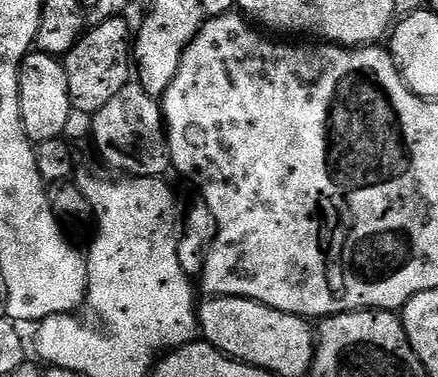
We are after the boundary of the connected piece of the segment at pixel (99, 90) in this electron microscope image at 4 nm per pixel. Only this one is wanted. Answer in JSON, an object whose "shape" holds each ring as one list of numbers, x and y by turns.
{"shape":[[115,16,101,24,91,25,81,36,78,43,63,57,62,63,66,70,66,82,70,82,70,102,77,113,88,112,94,114,118,94,133,79,134,76,134,32,128,29,124,16]]}

